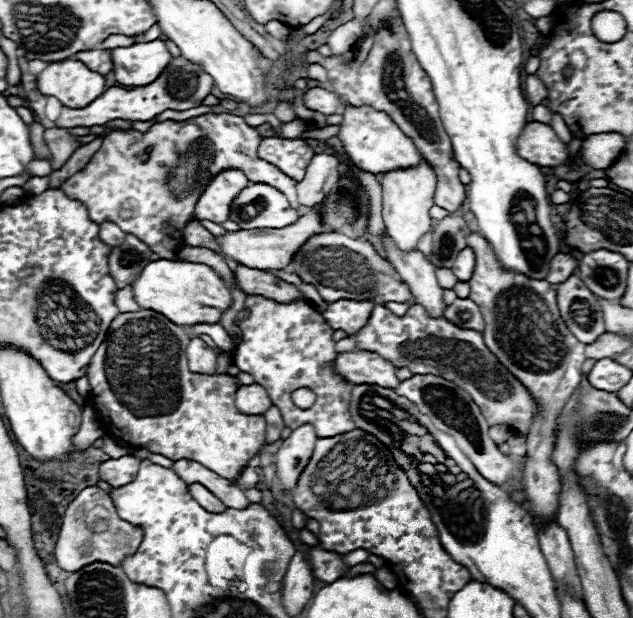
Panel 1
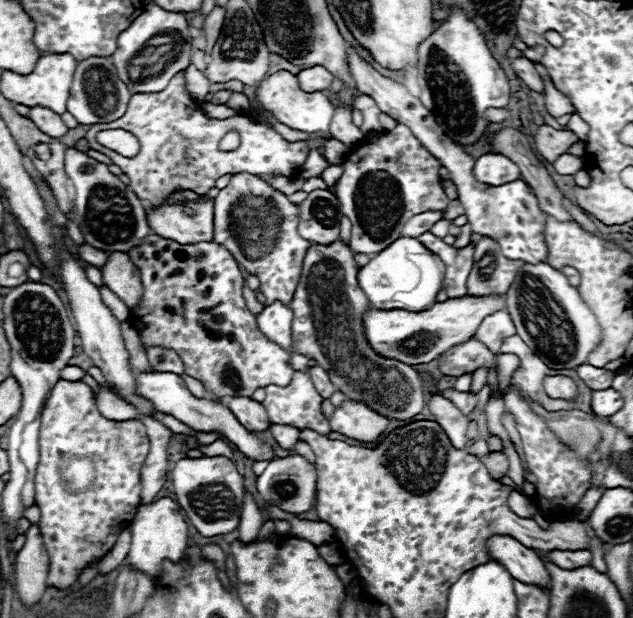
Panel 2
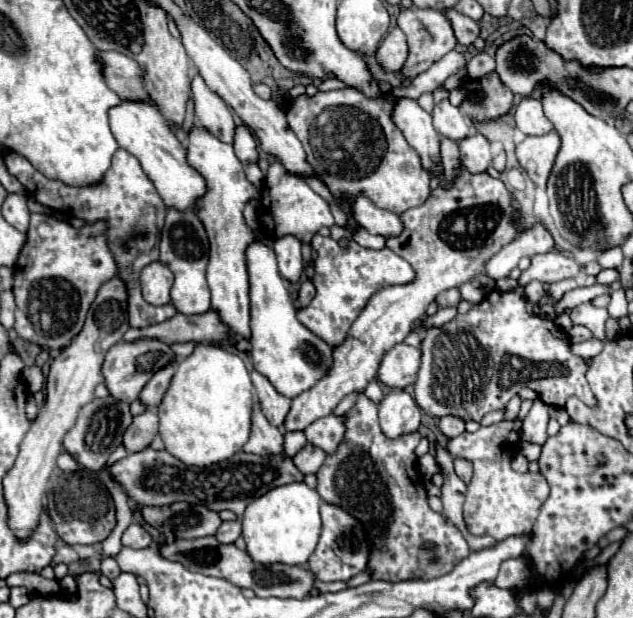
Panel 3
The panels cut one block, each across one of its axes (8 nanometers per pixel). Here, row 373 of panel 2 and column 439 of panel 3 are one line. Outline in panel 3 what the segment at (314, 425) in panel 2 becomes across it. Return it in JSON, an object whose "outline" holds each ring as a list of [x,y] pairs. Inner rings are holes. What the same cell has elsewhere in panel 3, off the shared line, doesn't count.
{"outline":[[[452,288],[452,290],[448,290],[448,292],[442,292],[442,294],[436,298],[436,302],[438,302],[440,306],[456,306],[460,300],[462,300],[462,298],[460,298],[460,292],[458,292],[456,288]]]}

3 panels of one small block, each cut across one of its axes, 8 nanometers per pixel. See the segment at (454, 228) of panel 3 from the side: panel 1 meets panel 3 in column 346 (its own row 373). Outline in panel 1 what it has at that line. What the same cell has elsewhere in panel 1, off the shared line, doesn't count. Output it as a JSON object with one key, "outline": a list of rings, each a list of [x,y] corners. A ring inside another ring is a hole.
{"outline":[[[340,352],[334,358],[334,372],[350,384],[378,384],[382,388],[396,388],[396,368],[376,352]]]}

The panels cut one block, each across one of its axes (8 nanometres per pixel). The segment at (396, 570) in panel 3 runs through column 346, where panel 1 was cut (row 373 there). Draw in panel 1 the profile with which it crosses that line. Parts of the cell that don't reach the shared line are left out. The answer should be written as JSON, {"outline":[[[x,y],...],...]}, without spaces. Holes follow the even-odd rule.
{"outline":[[[382,304],[376,306],[368,324],[354,336],[354,340],[358,344],[356,350],[376,350],[396,368],[408,368],[412,374],[440,374],[450,382],[464,386],[476,406],[480,406],[488,426],[506,424],[526,436],[534,416],[538,414],[538,404],[532,394],[486,348],[480,332],[458,328],[444,316],[434,318],[420,304],[412,304],[402,318],[394,316]]]}

